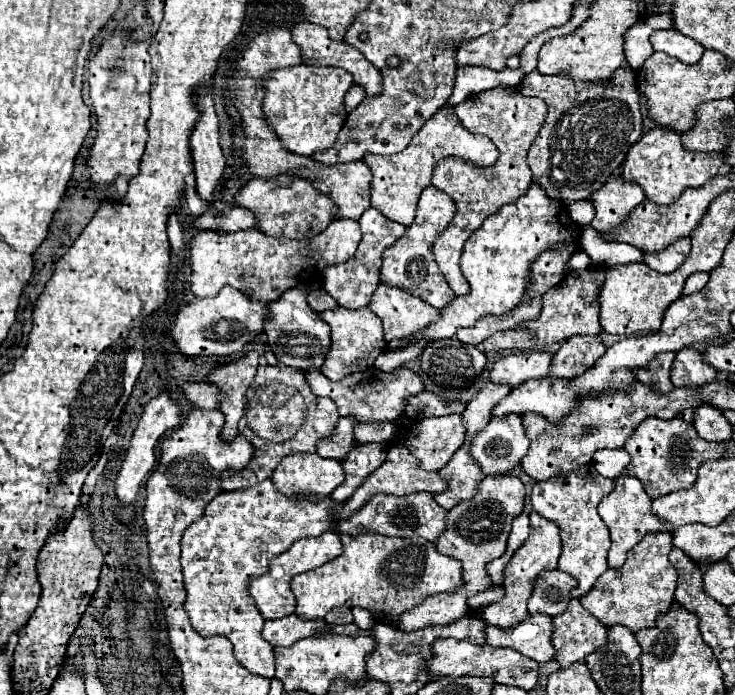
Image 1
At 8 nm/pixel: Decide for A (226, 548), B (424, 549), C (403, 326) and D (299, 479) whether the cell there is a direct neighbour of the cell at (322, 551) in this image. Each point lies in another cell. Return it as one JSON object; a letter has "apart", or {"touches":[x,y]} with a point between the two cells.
{"A":{"touches":[269,568]},"B":{"touches":[313,568]},"C":"apart","D":"apart"}

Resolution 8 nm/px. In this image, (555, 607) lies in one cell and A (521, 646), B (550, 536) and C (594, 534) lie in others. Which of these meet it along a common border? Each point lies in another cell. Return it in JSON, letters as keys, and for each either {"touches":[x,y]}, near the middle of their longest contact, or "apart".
{"A":{"touches":[541,613]},"B":{"touches":[534,588]},"C":{"touches":[572,576]}}

